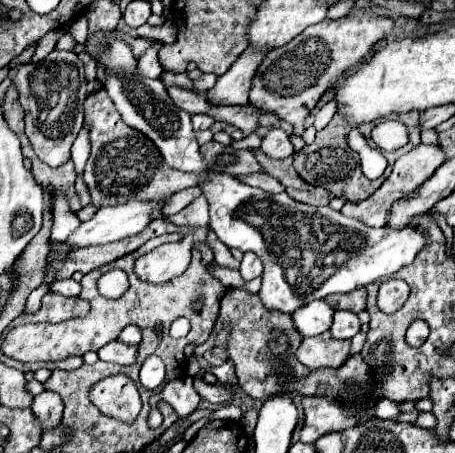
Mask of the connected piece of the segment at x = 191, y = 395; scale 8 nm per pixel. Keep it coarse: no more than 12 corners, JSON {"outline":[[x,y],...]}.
{"outline":[[194,378],[166,382],[160,400],[180,418],[192,414],[200,402]]}

